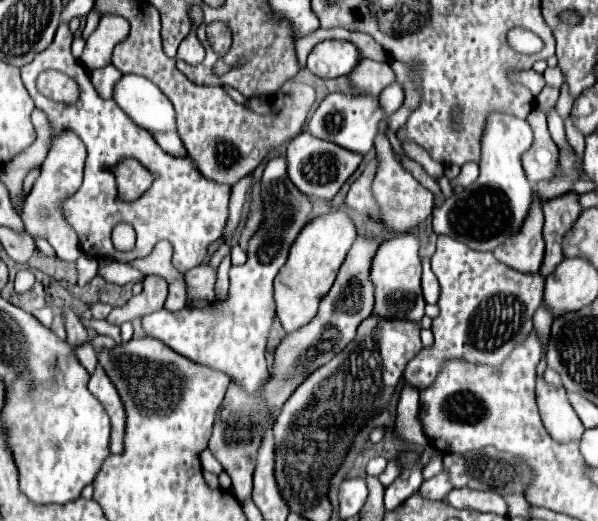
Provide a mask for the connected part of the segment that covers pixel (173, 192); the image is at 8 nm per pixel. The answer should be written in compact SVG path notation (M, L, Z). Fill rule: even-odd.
M61 24L57 28L57 34L51 46L39 52L33 62L21 68L21 78L25 88L35 100L35 106L47 114L49 124L55 128L55 136L61 134L63 130L73 130L87 146L85 180L81 188L61 204L63 216L69 222L69 226L73 226L73 230L77 232L81 248L89 256L95 256L95 258L113 256L117 262L127 262L135 258L145 258L147 254L151 254L151 250L159 240L167 240L173 246L173 266L181 274L185 274L191 268L203 264L207 256L207 248L221 238L221 232L225 226L223 222L227 218L231 188L203 178L189 158L173 158L167 152L163 152L155 142L155 138L147 130L139 128L127 114L123 114L123 110L115 104L115 100L103 100L95 92L87 70L81 66L79 60L73 58L71 40L73 40L73 34L69 32L69 26ZM51 68L71 76L79 84L81 96L77 104L73 106L57 104L45 98L37 90L35 86L37 76L43 70L51 70ZM131 156L135 156L145 168L149 168L155 180L139 200L123 202L117 196L115 176L111 168L119 160L131 158ZM117 222L129 222L135 228L137 232L135 250L119 252L111 244L111 224L117 224Z

